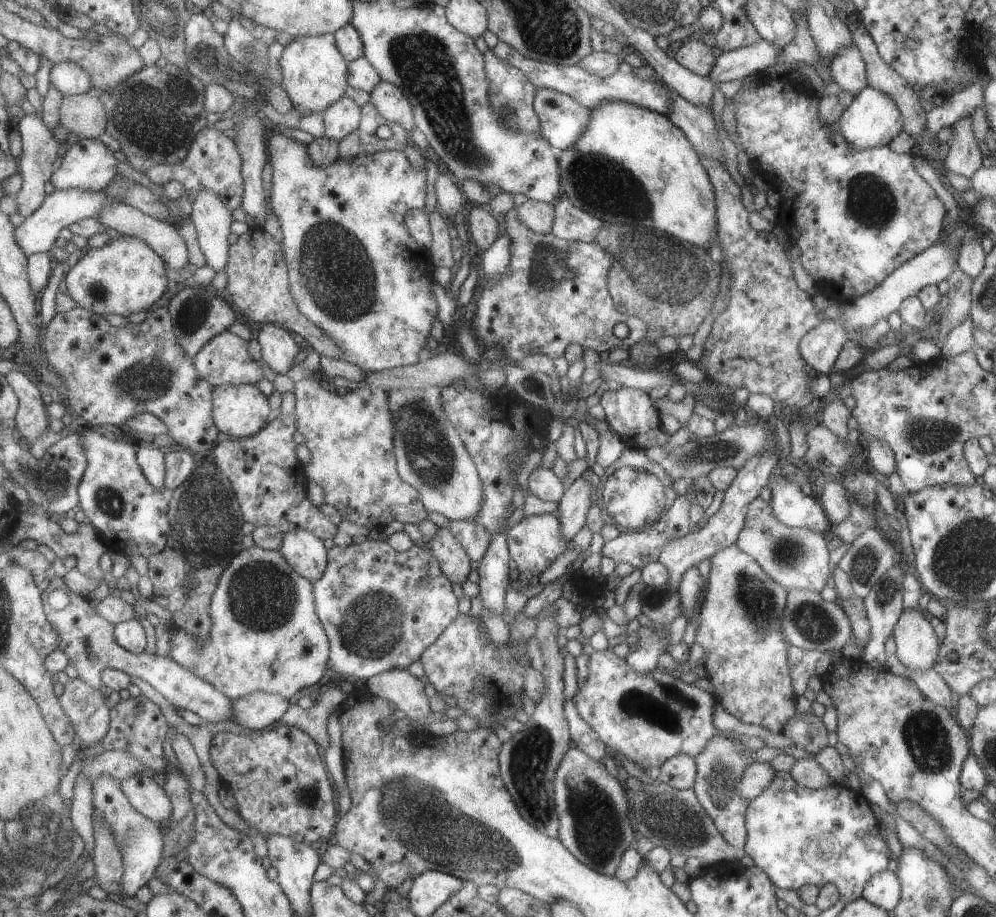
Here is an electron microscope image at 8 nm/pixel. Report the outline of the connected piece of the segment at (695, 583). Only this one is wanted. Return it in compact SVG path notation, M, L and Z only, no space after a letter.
M696 566L685 570L681 576L677 590L682 609L681 615L685 617L687 622L693 620L698 624L698 610L700 609L698 602L701 600L699 593L704 582L704 578L699 574Z

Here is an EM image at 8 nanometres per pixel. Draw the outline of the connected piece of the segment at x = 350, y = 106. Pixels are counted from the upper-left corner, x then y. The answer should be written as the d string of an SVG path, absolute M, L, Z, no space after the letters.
M346 94L323 112L324 135L331 139L341 140L347 138L355 130L360 129L362 120L362 107Z

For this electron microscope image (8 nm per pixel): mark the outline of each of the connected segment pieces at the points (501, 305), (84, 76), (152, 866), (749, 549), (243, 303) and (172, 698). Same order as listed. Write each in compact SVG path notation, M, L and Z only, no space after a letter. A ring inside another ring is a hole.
M511 210L502 218L503 233L513 242L510 270L501 278L485 276L481 284L481 297L478 300L476 315L473 318L472 332L481 340L481 349L501 346L509 362L519 364L529 356L543 354L555 358L565 357L571 344L581 344L584 349L607 352L611 349L628 350L648 336L647 322L635 315L622 313L612 302L608 293L606 274L610 270L609 254L603 252L595 242L567 241L552 233L541 235L530 230L518 218L516 210ZM624 323L629 330L623 340L616 338L612 329L615 324Z
M64 61L57 64L50 74L52 84L67 97L68 95L81 95L93 91L92 77L76 63Z
M103 776L93 783L94 806L104 812L106 822L113 826L115 834L121 840L124 876L118 899L135 897L147 882L151 882L164 856L166 844L159 824L139 813L131 805L129 798L123 793L120 782L119 779Z
M761 498L747 504L744 524L737 536L737 546L777 584L787 590L806 589L819 593L829 578L829 550L821 532L809 528L789 527L774 518L770 505Z
M252 226L248 232L230 246L230 258L226 269L228 273L228 291L226 296L237 308L242 318L280 325L291 333L298 333L307 340L321 357L344 360L344 353L322 329L314 324L296 304L291 291L290 275L284 256L284 246L279 244L267 230L261 226Z
M53 577L50 586L43 592L44 610L49 623L55 627L60 635L60 650L71 660L71 664L77 669L77 678L89 684L92 688L99 689L104 685L102 673L107 667L127 672L130 676L145 680L158 691L176 709L192 711L200 716L201 720L211 723L232 721L234 718L233 701L223 692L204 679L196 676L186 667L181 666L169 655L136 654L120 646L115 637L116 626L104 620L94 610L92 602L87 596L75 594L63 578ZM54 590L63 591L69 598L70 603L63 610L55 610L47 598Z

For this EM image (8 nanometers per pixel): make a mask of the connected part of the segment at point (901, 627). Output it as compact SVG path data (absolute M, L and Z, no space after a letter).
M917 609L903 610L892 629L896 656L909 671L924 672L938 662L939 640Z

